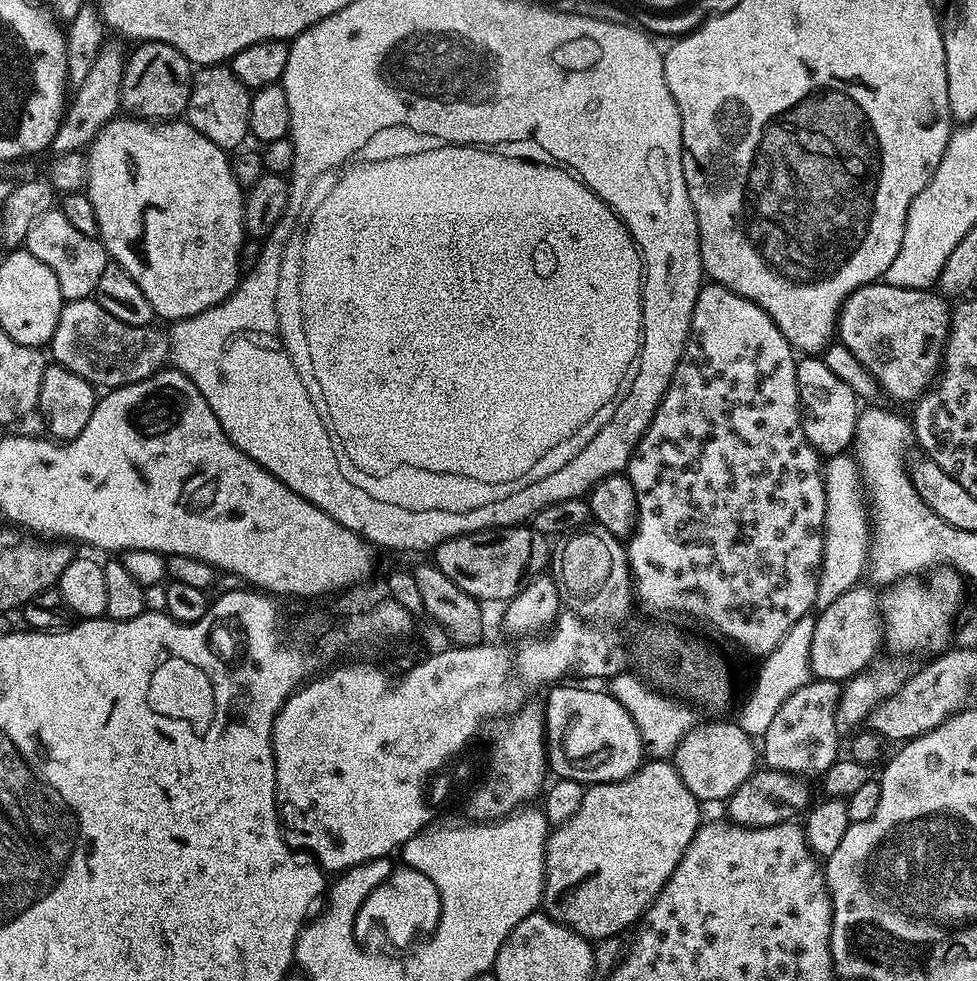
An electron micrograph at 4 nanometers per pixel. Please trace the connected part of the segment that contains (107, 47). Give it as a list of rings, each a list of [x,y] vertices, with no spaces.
[[[109,39],[102,46],[102,50],[98,50],[98,58],[89,71],[88,77],[75,87],[76,97],[73,100],[71,97],[58,126],[58,134],[54,141],[57,153],[87,149],[92,139],[100,132],[100,128],[109,124],[111,120],[117,119],[121,111],[120,99],[122,98],[122,74],[124,73],[126,48],[123,48],[125,45],[119,39],[116,40]]]

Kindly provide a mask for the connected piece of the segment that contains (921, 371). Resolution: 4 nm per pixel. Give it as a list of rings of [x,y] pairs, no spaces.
[[[883,282],[867,284],[854,290],[840,307],[838,340],[870,370],[879,382],[880,391],[892,400],[915,401],[932,387],[942,363],[944,342],[948,339],[948,327],[952,324],[950,304],[944,296],[923,288],[903,288]]]

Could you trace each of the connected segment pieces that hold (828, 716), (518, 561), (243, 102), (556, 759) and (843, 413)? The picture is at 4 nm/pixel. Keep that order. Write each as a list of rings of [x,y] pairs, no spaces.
[[[813,678],[806,686],[794,690],[794,694],[790,694],[790,698],[778,706],[778,714],[774,714],[762,737],[762,760],[767,767],[805,778],[813,778],[814,775],[820,778],[826,770],[830,770],[832,763],[841,755],[841,733],[836,727],[836,701],[840,698],[840,689],[841,685],[837,681]]]
[[[531,526],[511,528],[483,528],[480,532],[467,532],[454,538],[446,538],[434,549],[434,563],[454,586],[466,590],[475,600],[501,600],[507,602],[516,597],[535,576],[545,575],[550,564],[549,537],[543,536]]]
[[[210,64],[195,69],[190,90],[190,102],[186,119],[210,142],[219,148],[236,150],[245,139],[249,139],[248,119],[250,118],[250,102],[252,92],[239,78],[233,74],[231,67],[224,64]]]
[[[553,685],[544,701],[545,740],[551,773],[559,779],[591,786],[624,780],[636,772],[646,753],[641,734],[622,704],[606,690],[566,685]]]
[[[820,358],[797,359],[796,377],[800,395],[800,425],[804,427],[810,446],[814,446],[824,458],[848,452],[853,447],[855,438],[858,397]]]

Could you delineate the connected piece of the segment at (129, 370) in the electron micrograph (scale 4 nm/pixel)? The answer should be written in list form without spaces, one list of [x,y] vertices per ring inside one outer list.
[[[95,298],[70,300],[60,311],[58,326],[52,335],[51,359],[104,390],[142,382],[161,371],[170,360],[169,333],[156,327],[126,326],[114,314],[106,314]]]

